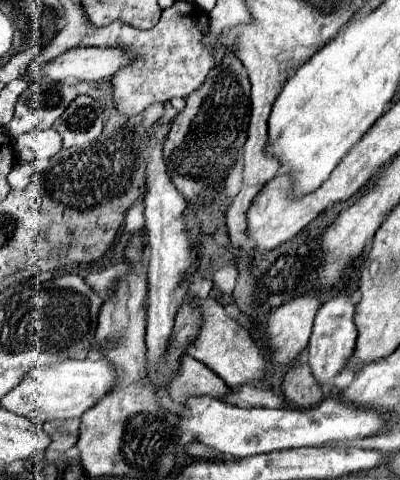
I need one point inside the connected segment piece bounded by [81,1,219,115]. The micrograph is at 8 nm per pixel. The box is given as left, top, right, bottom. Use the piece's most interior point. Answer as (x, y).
(175, 56)

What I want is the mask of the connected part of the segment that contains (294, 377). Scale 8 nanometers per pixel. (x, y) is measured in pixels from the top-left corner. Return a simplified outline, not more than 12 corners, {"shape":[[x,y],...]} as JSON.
{"shape":[[307,365],[287,371],[285,399],[295,409],[311,409],[323,399]]}

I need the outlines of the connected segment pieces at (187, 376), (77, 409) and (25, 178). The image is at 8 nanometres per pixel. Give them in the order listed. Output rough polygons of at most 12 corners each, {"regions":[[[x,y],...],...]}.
{"regions":[[[183,355],[159,405],[179,413],[187,395],[229,393],[205,363]],[[97,361],[37,365],[1,407],[37,425],[81,417],[115,383]],[[15,163],[9,177],[11,189],[29,185],[33,163]]]}

